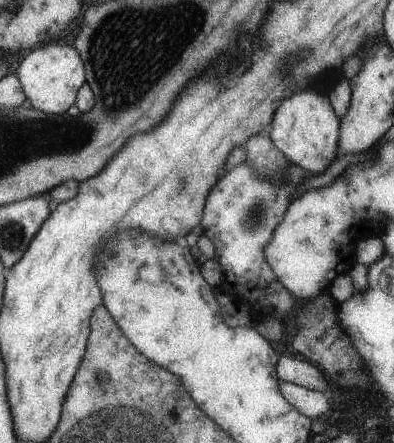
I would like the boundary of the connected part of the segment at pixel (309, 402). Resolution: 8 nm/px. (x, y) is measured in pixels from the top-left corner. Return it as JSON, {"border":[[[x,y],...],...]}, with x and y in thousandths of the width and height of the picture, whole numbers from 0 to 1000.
{"border":[[[706,858],[706,880],[766,939],[777,944],[807,944],[822,930],[838,926],[840,901],[820,885],[789,883],[787,878]]]}

